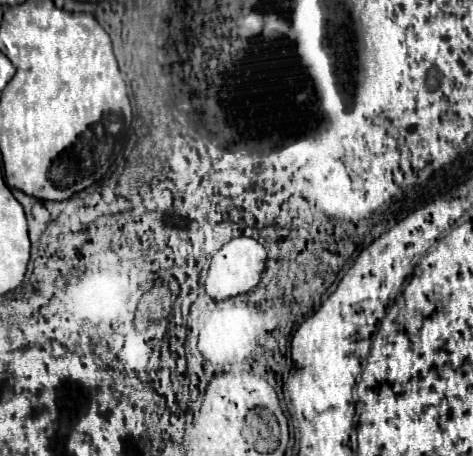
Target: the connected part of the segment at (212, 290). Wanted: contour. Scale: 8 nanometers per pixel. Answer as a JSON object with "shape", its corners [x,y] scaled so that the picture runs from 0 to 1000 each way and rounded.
{"shape":[[[499,520],[448,564],[431,634],[452,660],[474,660],[499,647],[516,647],[550,621],[558,577],[562,577],[562,546],[554,533],[545,533],[537,520]]]}

